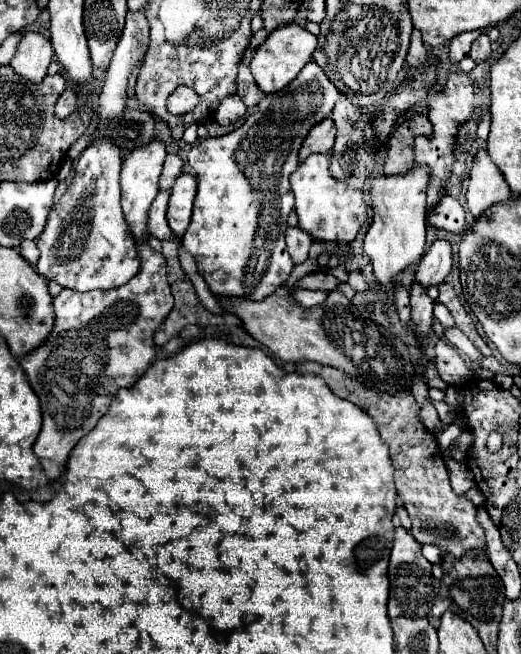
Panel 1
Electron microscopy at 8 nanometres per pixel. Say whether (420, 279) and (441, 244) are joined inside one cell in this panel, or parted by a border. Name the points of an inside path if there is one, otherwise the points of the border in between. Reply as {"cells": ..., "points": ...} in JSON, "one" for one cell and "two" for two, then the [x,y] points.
{"cells":"one","points":[[428,262]]}

